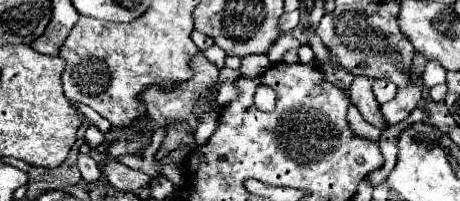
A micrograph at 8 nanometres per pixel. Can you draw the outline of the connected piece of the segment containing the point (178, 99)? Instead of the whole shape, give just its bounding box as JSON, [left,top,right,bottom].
[141,52,219,130]

